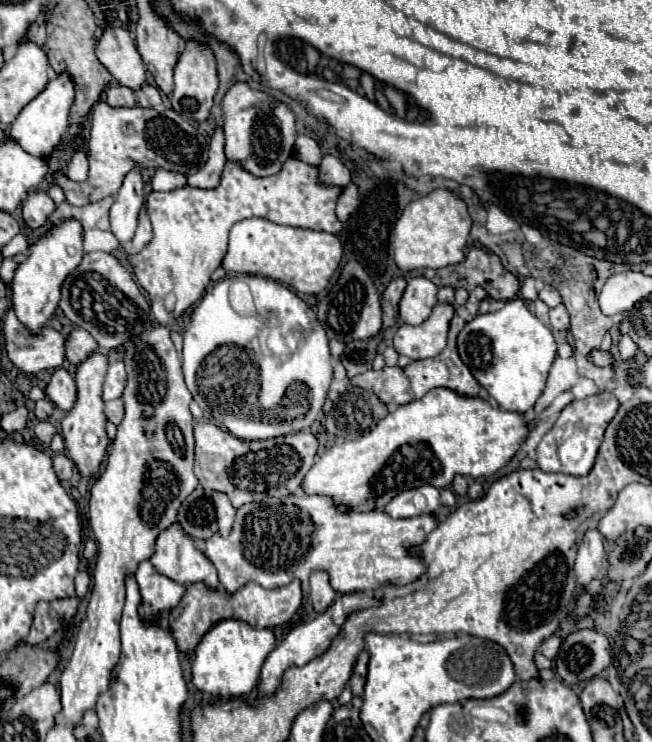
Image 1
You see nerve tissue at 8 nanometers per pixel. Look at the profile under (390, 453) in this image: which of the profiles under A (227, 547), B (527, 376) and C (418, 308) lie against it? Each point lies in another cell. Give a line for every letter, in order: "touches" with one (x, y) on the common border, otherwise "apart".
A: touches (342, 502)
B: touches (505, 408)
C: apart

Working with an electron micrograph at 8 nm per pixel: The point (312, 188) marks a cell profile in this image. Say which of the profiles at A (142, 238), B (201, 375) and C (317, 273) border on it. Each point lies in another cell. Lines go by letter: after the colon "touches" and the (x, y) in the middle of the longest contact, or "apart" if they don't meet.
A: touches (151, 229)
B: touches (199, 299)
C: touches (272, 222)

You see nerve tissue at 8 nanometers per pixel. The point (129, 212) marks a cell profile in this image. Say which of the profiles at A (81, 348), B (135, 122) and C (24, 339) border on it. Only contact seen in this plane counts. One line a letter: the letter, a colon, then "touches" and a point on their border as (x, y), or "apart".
A: apart
B: touches (125, 175)
C: apart

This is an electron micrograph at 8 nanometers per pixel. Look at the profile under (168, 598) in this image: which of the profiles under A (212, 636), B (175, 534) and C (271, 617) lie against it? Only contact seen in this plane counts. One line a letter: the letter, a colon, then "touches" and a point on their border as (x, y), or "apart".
A: apart
B: touches (165, 574)
C: touches (179, 601)

